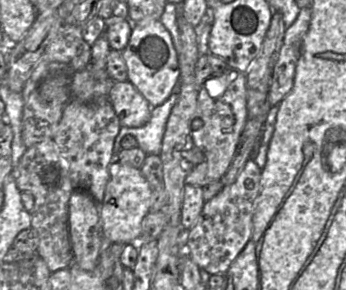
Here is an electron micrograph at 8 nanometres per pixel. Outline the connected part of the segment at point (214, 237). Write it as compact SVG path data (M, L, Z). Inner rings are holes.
M249 159L235 181L225 185L212 199L206 201L195 225L187 231L186 254L203 269L214 274L226 274L232 262L246 246L252 235L253 214L260 193L262 169Z

